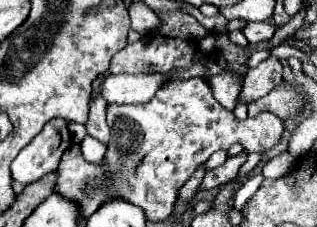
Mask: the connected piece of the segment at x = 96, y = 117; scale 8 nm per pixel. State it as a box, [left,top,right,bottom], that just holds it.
[86,95,110,145]

